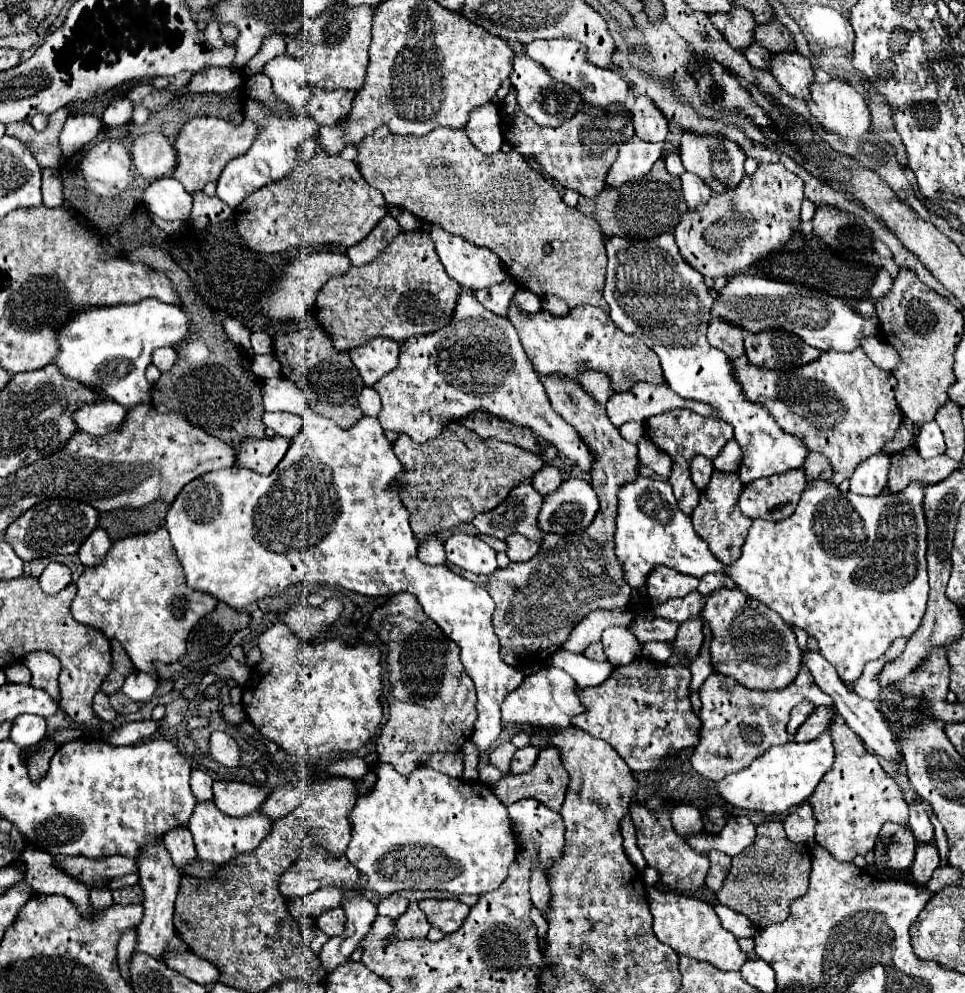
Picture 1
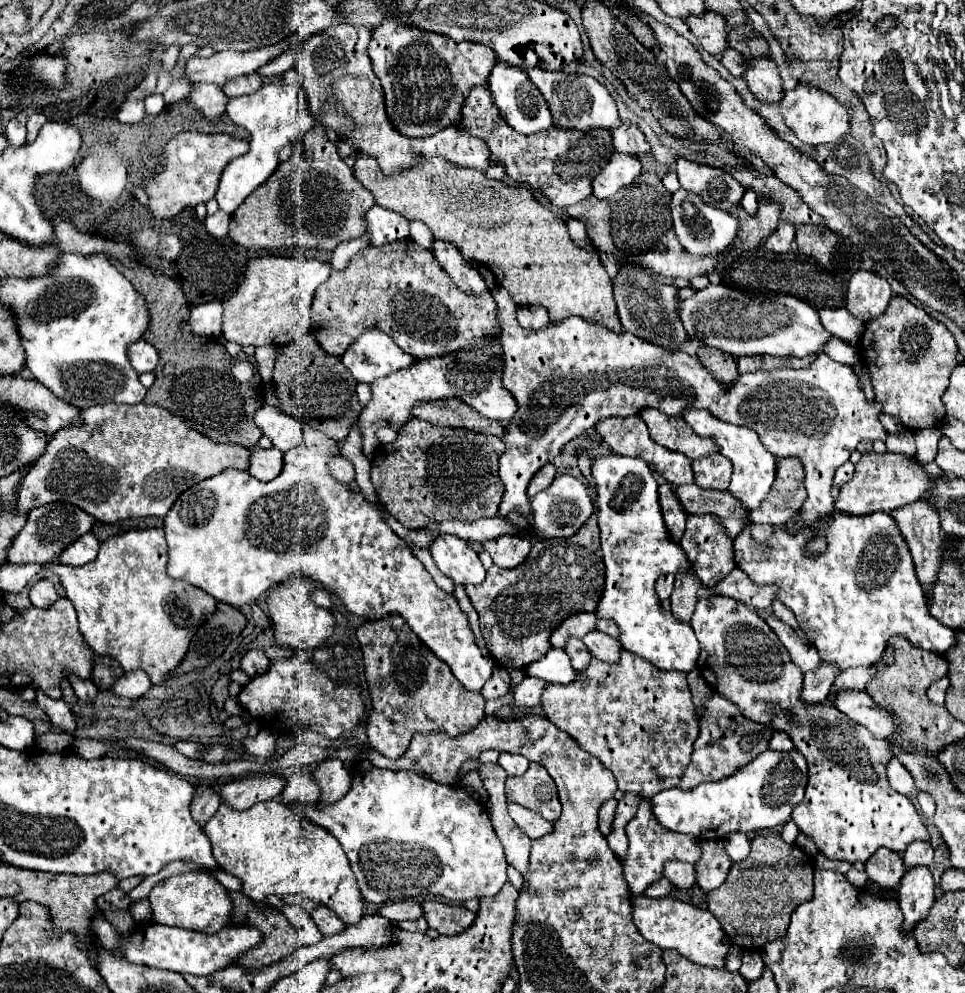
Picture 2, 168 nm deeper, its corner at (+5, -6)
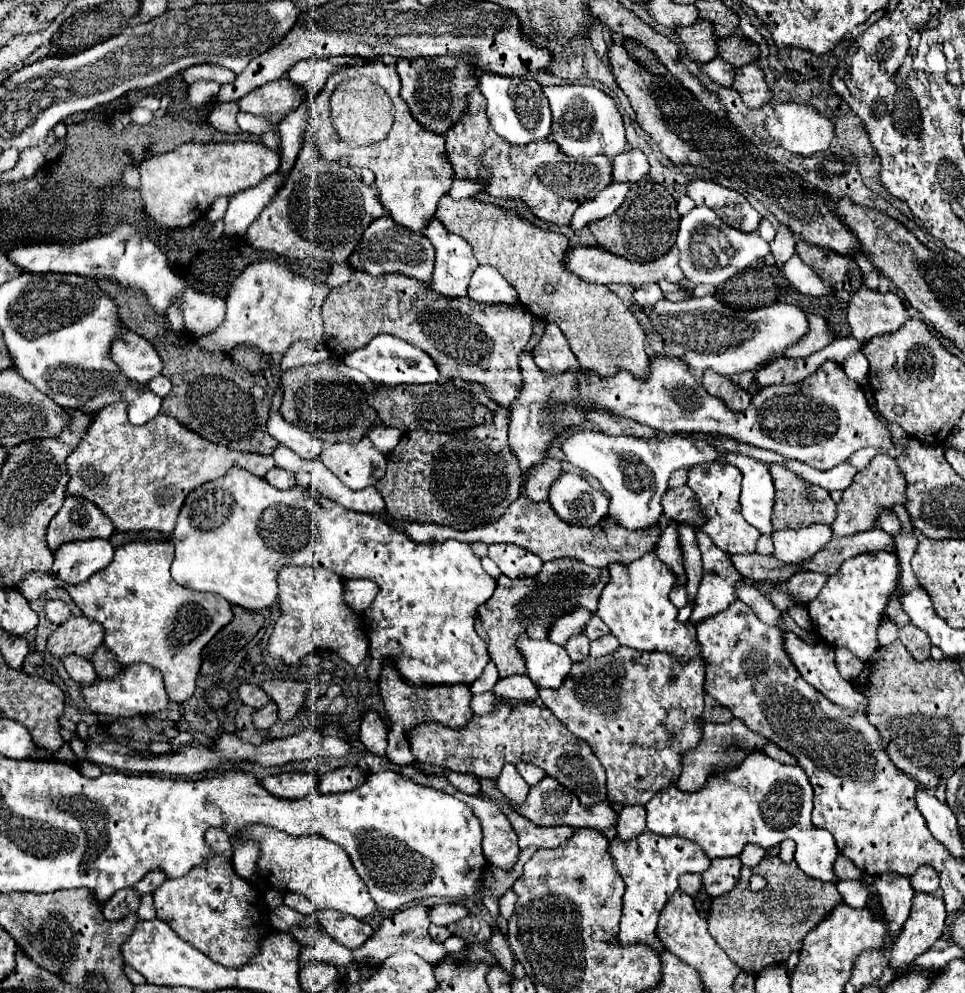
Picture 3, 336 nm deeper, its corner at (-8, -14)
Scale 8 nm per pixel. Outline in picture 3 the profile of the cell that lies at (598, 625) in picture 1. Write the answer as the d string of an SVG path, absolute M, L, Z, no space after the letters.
M573 608L571 612L567 612L565 616L557 618L549 632L547 632L547 638L559 646L565 644L565 640L569 640L571 636L575 634L581 634L585 624L587 624L587 616L591 616L591 612L587 608Z

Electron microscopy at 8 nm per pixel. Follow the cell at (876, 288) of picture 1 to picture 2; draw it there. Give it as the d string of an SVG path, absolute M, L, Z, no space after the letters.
M858 270L848 284L846 308L860 320L868 322L886 310L890 298L892 288L884 276L868 270Z

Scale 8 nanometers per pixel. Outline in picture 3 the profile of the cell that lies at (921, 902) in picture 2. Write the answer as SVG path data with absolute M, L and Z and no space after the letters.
M915 894L913 898L913 910L903 926L903 932L899 934L899 940L895 940L889 956L891 970L899 976L911 968L915 958L923 952L927 952L937 938L941 938L945 928L945 904L939 896L927 896L927 894Z

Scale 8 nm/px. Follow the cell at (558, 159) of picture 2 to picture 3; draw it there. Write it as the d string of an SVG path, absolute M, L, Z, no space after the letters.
M475 88L473 92L467 94L467 108L461 116L461 120L457 124L453 124L447 134L445 134L445 152L449 158L449 164L453 168L453 178L467 178L467 180L479 180L479 182L487 182L485 184L485 194L495 196L495 198L519 198L523 200L529 208L531 214L537 220L555 224L555 226L569 226L573 212L589 198L597 196L605 186L611 184L611 162L605 156L595 156L591 158L587 164L571 160L569 156L563 156L563 152L559 152L559 146L553 140L537 140L531 142L527 146L515 146L509 144L507 140L503 140L501 136L495 136L495 132L491 132L491 126L487 124L487 116L485 116L485 100L483 94Z

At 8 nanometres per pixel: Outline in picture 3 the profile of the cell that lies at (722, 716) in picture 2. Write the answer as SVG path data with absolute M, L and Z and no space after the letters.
M731 720L727 724L705 722L699 744L695 748L683 752L683 772L679 778L679 788L683 788L685 792L699 788L699 784L703 784L703 780L707 780L707 772L711 772L711 768L715 768L715 764L735 764L735 760L743 760L743 756L747 756L747 752L761 752L763 744L767 744L767 740L763 740L759 734L745 728L745 724L739 720Z

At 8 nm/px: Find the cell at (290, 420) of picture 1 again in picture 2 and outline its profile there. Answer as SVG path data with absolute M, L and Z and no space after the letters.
M264 404L256 412L254 422L262 430L262 434L268 436L272 444L282 452L288 452L290 448L296 448L302 442L302 430L298 420L294 420L294 416L286 416L284 412L272 406Z

